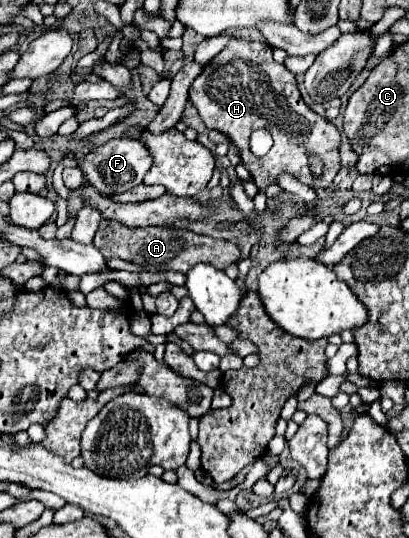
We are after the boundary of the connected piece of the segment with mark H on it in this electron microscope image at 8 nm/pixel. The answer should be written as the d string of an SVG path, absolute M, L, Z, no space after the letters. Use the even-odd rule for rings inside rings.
M234 39L230 41L196 77L190 89L190 99L198 109L208 129L220 129L232 137L242 153L242 163L250 171L256 187L266 191L268 185L278 183L280 173L290 173L300 183L310 187L330 187L340 171L340 131L324 117L316 115L302 101L294 75L272 59L272 47L260 41ZM248 51L256 51L252 59L252 71L248 79ZM256 129L268 129L274 137L274 145L268 155L256 157L250 151L250 135ZM310 157L322 161L322 175L314 177L310 169Z

